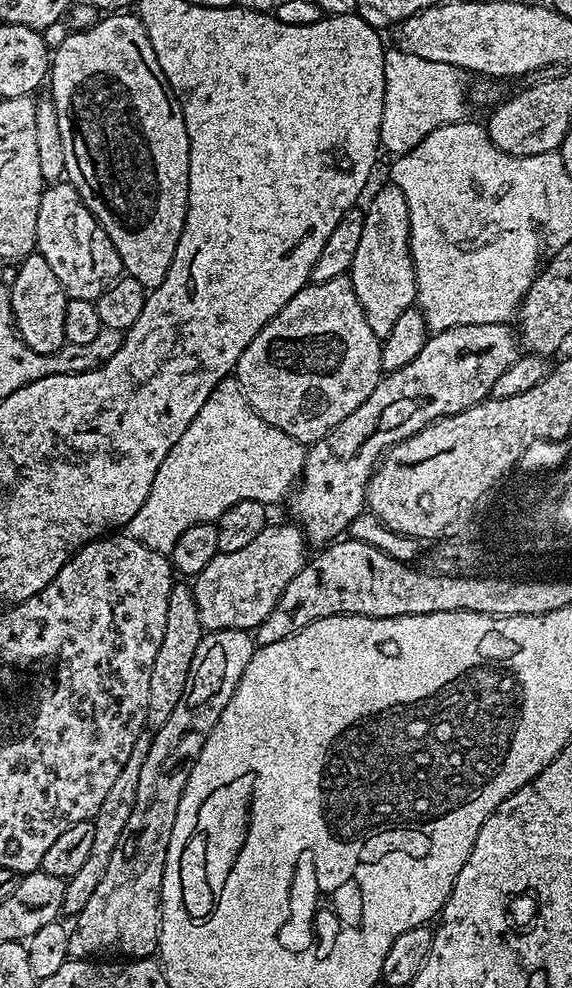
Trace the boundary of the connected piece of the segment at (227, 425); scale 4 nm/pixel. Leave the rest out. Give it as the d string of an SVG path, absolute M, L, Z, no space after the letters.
M243 375L231 376L222 386L222 390L202 410L198 422L186 430L186 434L170 450L170 458L162 466L162 474L158 474L158 482L154 486L154 494L142 502L142 510L130 518L126 526L127 535L133 536L142 546L152 542L154 546L175 549L178 538L182 538L194 522L203 520L223 521L226 514L242 498L261 496L276 502L287 497L289 489L296 484L298 477L304 471L304 464L308 461L310 451L309 441L303 440L294 430L266 414L266 410L254 398L250 386Z

